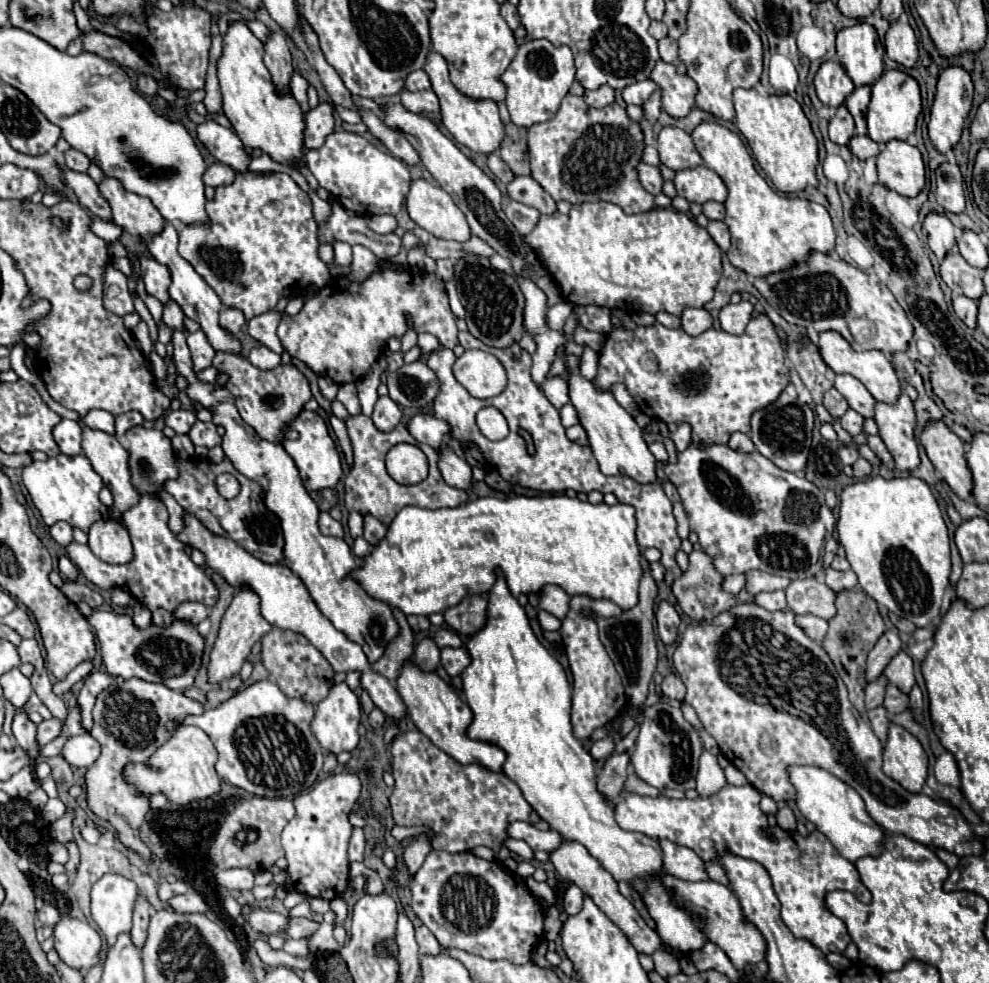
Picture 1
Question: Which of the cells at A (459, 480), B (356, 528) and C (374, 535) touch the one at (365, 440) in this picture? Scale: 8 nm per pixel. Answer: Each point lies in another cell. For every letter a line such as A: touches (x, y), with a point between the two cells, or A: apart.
A: touches (444, 478)
B: touches (357, 512)
C: touches (377, 519)

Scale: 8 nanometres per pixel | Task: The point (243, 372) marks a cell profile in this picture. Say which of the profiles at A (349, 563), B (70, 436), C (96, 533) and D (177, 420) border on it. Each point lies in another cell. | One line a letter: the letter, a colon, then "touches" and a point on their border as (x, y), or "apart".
A: touches (244, 420)
B: apart
C: apart
D: apart

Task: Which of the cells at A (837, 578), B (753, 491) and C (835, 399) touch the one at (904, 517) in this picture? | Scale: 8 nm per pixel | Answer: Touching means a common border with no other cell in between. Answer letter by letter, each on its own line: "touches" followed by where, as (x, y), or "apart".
A: touches (856, 576)
B: touches (836, 523)
C: apart

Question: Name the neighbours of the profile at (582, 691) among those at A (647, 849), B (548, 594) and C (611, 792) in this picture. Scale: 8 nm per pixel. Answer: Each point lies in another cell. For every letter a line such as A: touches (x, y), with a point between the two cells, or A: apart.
A: touches (569, 715)
B: touches (568, 609)
C: apart

